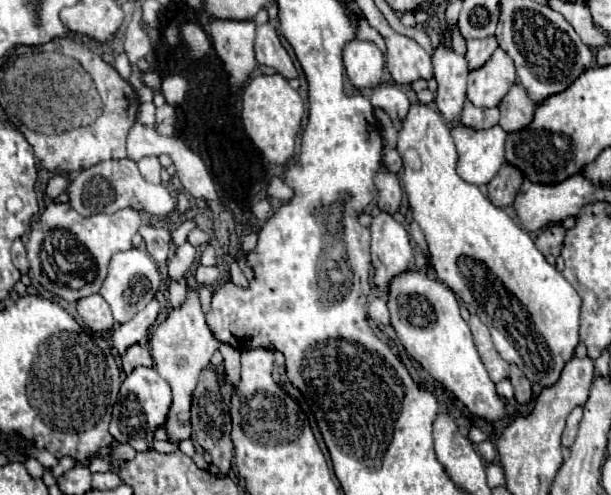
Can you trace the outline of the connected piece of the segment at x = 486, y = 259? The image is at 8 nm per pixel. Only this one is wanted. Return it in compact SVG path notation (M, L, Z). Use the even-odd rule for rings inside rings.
M421 103L411 105L397 141L399 155L405 155L407 149L415 149L421 157L419 171L405 167L403 183L413 221L419 223L427 239L437 279L475 309L477 317L489 327L495 349L507 363L515 363L531 383L539 383L541 387L557 383L565 363L573 359L575 347L579 343L581 297L577 299L573 285L545 261L543 253L535 247L527 231L523 231L501 207L495 207L477 185L467 183L457 175L459 155L453 137L433 107Z

